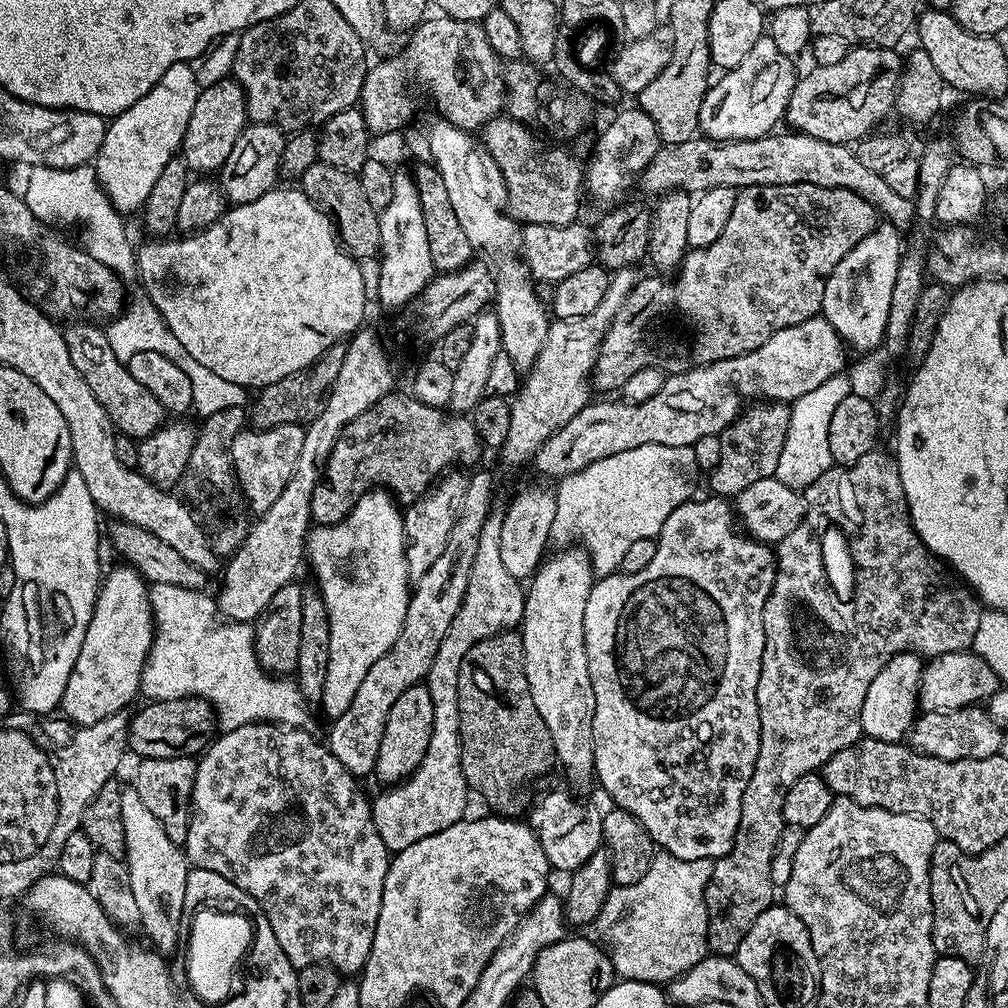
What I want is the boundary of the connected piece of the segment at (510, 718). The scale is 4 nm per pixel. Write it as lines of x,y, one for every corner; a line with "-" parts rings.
519,631
499,632
497,636
491,636
470,646
470,650
466,654
466,658
462,658
462,666
458,670
458,714
460,715
460,741
462,742
462,774
466,778
469,789
475,795
477,792
492,807
489,809
493,813
509,818
519,817
520,811
524,808
524,787
534,783
539,776
546,775
556,764
556,751
554,742
550,738
550,730
546,730
546,722
542,722
542,718
538,714
538,706
534,706
534,698
530,698
530,686
526,682
526,666
524,665
524,647

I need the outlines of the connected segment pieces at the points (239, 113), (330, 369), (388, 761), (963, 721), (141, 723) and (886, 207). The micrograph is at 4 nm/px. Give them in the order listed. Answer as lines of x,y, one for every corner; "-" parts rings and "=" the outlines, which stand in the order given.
236,79
214,82
214,86
199,89
194,106
190,110
190,122
186,122
186,134
178,144
178,148
184,151
184,163
196,174
215,173
226,162
226,158
230,158
230,150
234,150
238,134
242,134
248,123
246,98
=
347,343
332,344
309,368
303,368
294,374
286,374
286,378
259,389
255,393
256,401
252,404
252,412
250,408
251,427
273,428
291,424
307,426
310,422
314,422
314,418
322,414
322,406
338,378
342,358
346,358
347,349
=
421,682
405,690
398,702
390,706
390,714
386,718
386,730
382,730
382,746
378,746
378,762
374,773
384,786
395,786
414,774
414,770
426,758
426,746
430,746
430,734
434,730
434,702
430,702
430,690
427,683
=
983,707
959,708
949,712
920,712
912,724
911,747
943,760
990,758
1001,751
1006,732
996,725
=
196,697
157,700
131,717
128,726
128,744
139,759
195,757
203,753
216,732
216,715
208,701
=
771,132
758,139
715,141
705,136
697,136
686,142
663,145
656,152
651,162
639,175
638,182
643,188
654,194
663,195
665,192
685,191
689,194
701,194
714,187
726,186
737,190
758,185
794,185
810,184
823,188
848,189
870,202
877,213
887,223
895,228
907,230
916,220
916,205
912,200
902,198
886,183
884,173
867,169
858,161
855,151
845,144
822,142
821,139
811,138
810,135
802,135
797,132
785,132
778,134

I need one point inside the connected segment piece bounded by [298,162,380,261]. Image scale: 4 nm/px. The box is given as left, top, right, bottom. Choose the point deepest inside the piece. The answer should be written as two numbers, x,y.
338,194

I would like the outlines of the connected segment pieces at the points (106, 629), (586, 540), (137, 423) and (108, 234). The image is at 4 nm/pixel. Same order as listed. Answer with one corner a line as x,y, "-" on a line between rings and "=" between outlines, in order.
120,567
124,568
116,568
109,576
107,573
103,577
90,626
86,626
86,638
82,638
82,650
78,650
78,662
74,662
74,670
70,670
70,678
62,694
59,711
77,726
102,722
102,718
110,718
115,712
123,712
129,707
127,704
140,692
142,670
152,649
154,621
149,585
135,568
=
647,444
634,450
622,450
622,454
610,454
610,458
602,458
565,476
557,483
560,485
555,485
556,521
552,531
557,537
569,536
572,542
583,545
592,561
592,571
597,577
613,575
619,569
626,549
631,544
642,542
642,538
659,537
666,518
670,518
670,514
674,514
678,506
693,499
696,476
698,477
698,469
692,447
=
72,322
63,329
63,333
74,367
78,374
82,374
86,386
90,386
94,398
98,398
102,410
110,414
110,422
119,435
130,436
139,442
165,423
166,413
162,402
158,402
158,398
154,398
146,386
139,384
134,374
130,374
127,363
120,360
114,350
110,350
105,329
99,323
=
83,164
77,168
38,166
29,173
28,185
22,189
22,195
26,206
39,220
49,226
55,225
55,220
61,220
64,224
72,224
77,220
84,227
82,247
85,252
98,258
102,266
113,268
121,277
133,275
136,266
134,244
132,248
124,233
124,224
120,221
123,220
121,213
109,204
108,196
96,181
96,170
92,164

